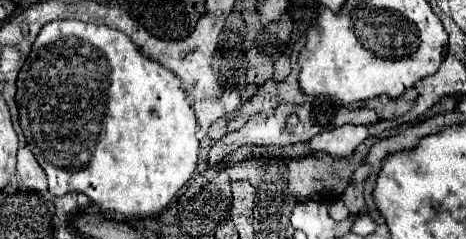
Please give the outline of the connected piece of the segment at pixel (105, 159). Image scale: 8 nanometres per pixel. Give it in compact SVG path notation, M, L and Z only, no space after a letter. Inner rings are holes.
M52 21L42 27L36 43L32 45L32 51L24 63L24 67L18 73L18 93L16 93L16 103L20 111L20 125L24 131L24 137L28 141L28 147L32 149L34 157L38 159L40 167L48 175L48 185L52 195L66 195L66 193L84 193L88 195L96 205L102 205L104 211L112 211L123 218L129 218L134 215L152 215L160 213L178 193L178 189L188 183L192 177L194 169L196 176L208 167L207 158L211 147L216 141L221 139L227 133L229 121L234 113L240 108L238 101L234 99L234 91L224 91L224 99L220 97L192 97L182 89L182 81L168 69L164 69L160 63L150 61L148 57L142 55L142 51L130 41L128 35L122 31L110 29L106 25L96 25L96 23L82 23L82 21Z

